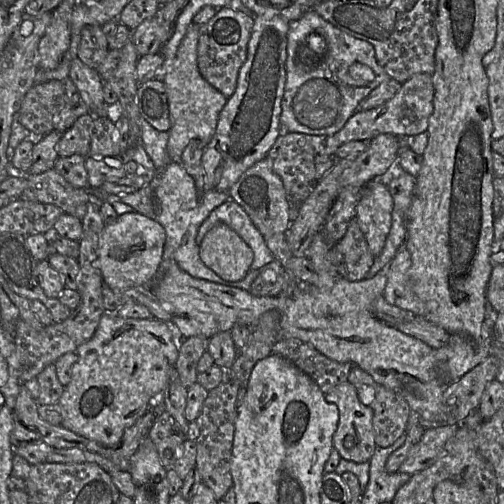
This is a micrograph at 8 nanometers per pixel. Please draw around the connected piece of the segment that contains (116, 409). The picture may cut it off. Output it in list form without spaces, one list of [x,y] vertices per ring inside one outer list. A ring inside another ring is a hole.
[[[117,311],[105,312],[93,337],[77,349],[78,360],[73,366],[71,381],[59,399],[63,418],[61,425],[105,447],[115,446],[125,431],[163,395],[170,368],[175,367],[178,359],[180,335],[174,335],[167,323],[159,319],[122,318]]]

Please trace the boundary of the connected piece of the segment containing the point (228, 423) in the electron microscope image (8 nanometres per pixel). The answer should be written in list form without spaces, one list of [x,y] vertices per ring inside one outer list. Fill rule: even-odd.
[[[229,380],[210,390],[203,403],[200,415],[196,422],[200,428],[200,435],[196,440],[197,456],[196,469],[202,482],[214,493],[217,500],[223,500],[227,491],[233,486],[230,470],[232,457],[235,421],[238,416],[236,399],[242,384],[238,380]]]

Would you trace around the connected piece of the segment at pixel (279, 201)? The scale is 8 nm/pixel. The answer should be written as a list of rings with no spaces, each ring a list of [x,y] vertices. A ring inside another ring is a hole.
[[[269,158],[256,162],[248,168],[229,189],[230,198],[249,216],[262,236],[285,233],[293,222],[293,208],[279,176],[273,171]]]

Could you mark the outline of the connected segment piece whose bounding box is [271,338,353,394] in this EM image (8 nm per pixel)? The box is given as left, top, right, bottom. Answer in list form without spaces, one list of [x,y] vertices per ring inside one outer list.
[[[297,338],[280,339],[272,347],[271,355],[281,356],[293,363],[310,376],[324,394],[348,381],[353,367],[350,363],[326,357],[309,343]]]

